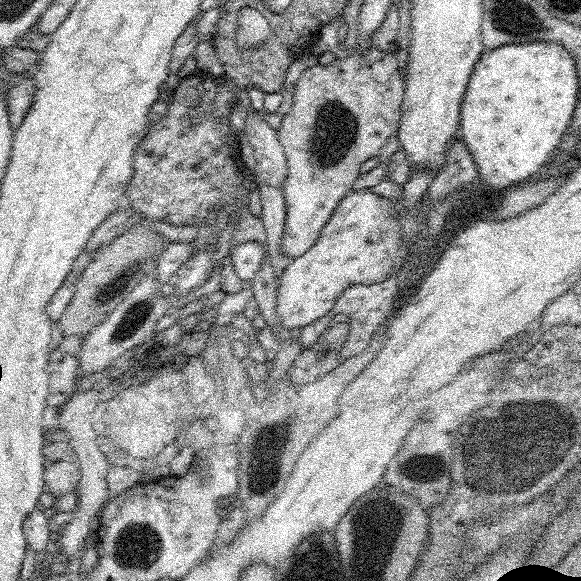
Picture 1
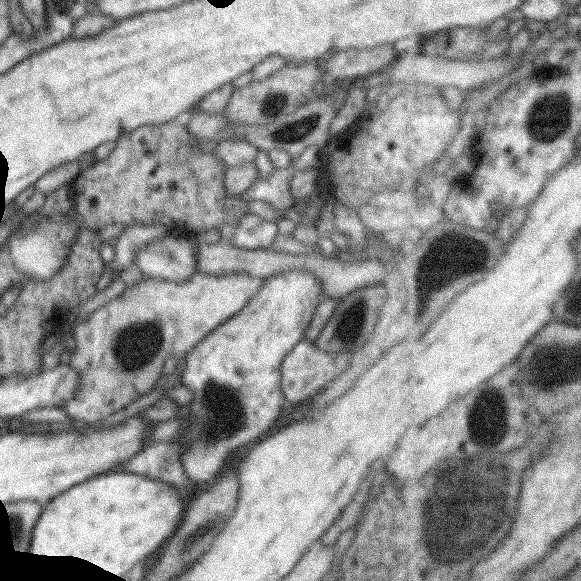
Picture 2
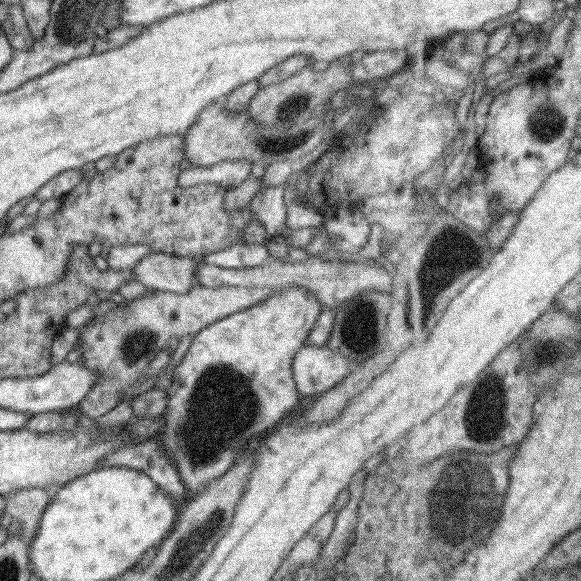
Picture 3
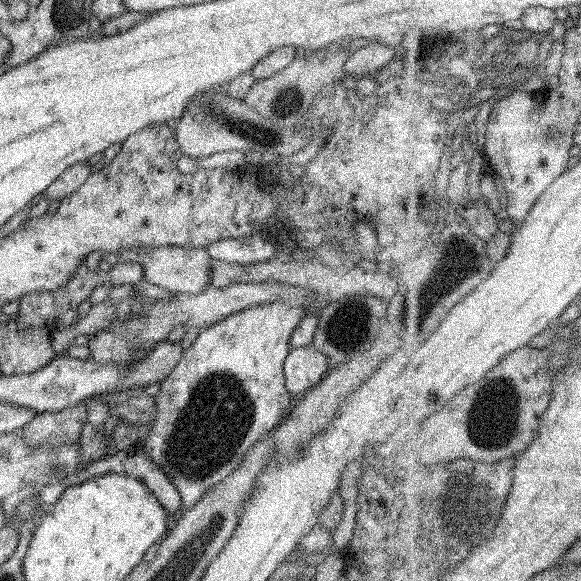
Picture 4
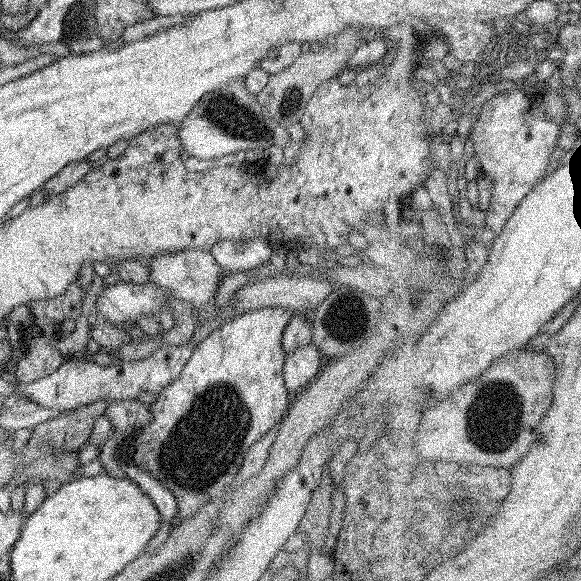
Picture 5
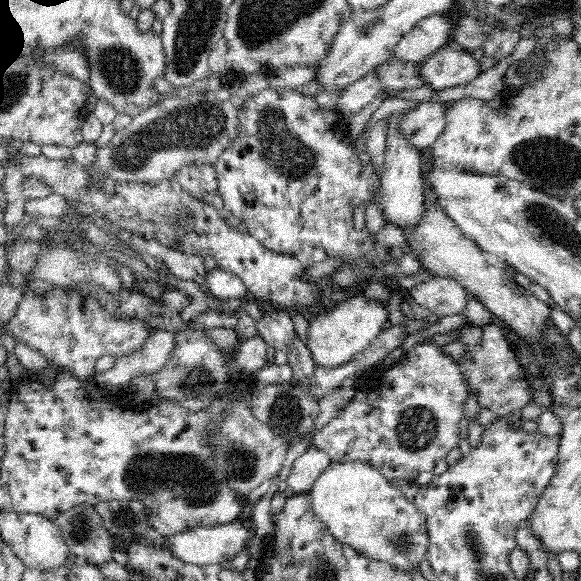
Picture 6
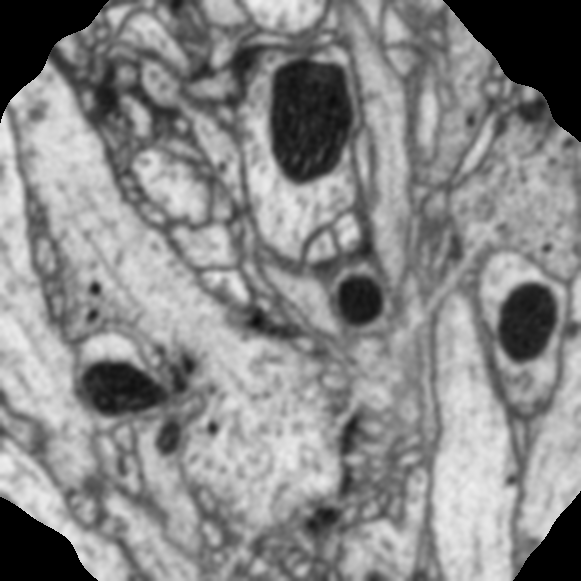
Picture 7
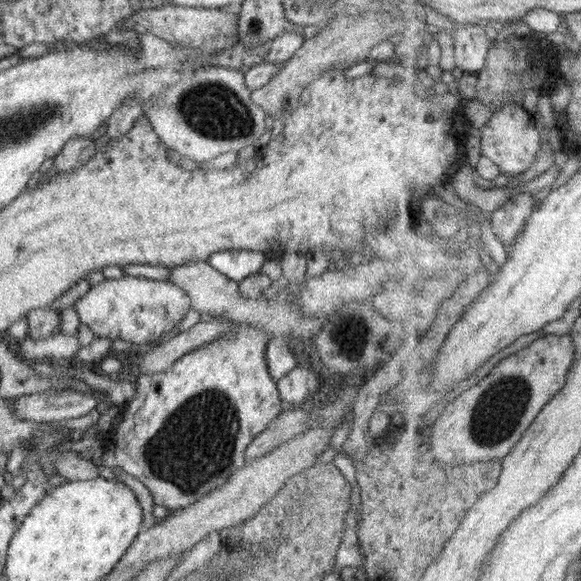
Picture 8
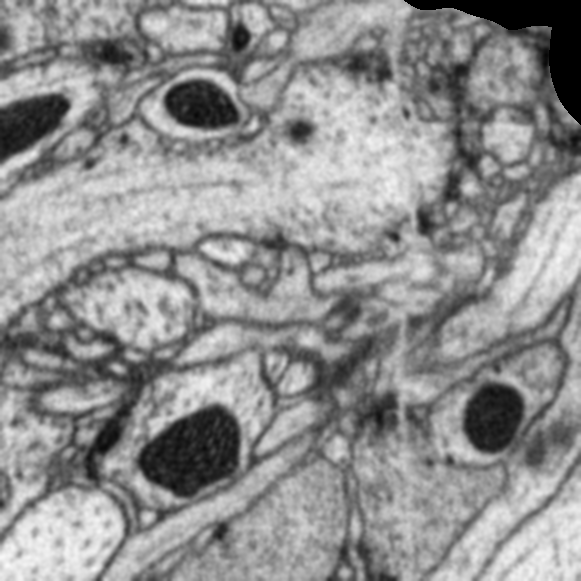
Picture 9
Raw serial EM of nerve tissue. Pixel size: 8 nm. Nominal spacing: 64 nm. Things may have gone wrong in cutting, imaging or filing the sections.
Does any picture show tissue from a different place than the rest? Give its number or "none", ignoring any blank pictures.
6

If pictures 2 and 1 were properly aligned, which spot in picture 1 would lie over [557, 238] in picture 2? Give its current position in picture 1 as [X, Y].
[248, 562]

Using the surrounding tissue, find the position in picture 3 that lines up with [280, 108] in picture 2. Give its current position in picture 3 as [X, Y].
[294, 115]

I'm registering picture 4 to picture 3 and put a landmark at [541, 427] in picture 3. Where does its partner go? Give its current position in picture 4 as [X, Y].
[552, 434]

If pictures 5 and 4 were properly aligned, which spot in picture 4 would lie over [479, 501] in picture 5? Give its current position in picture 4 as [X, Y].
[479, 499]

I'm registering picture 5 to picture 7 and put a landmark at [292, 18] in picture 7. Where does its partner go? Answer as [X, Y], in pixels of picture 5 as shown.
[125, 505]

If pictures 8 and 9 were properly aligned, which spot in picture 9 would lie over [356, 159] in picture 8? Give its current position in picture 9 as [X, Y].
[360, 163]

